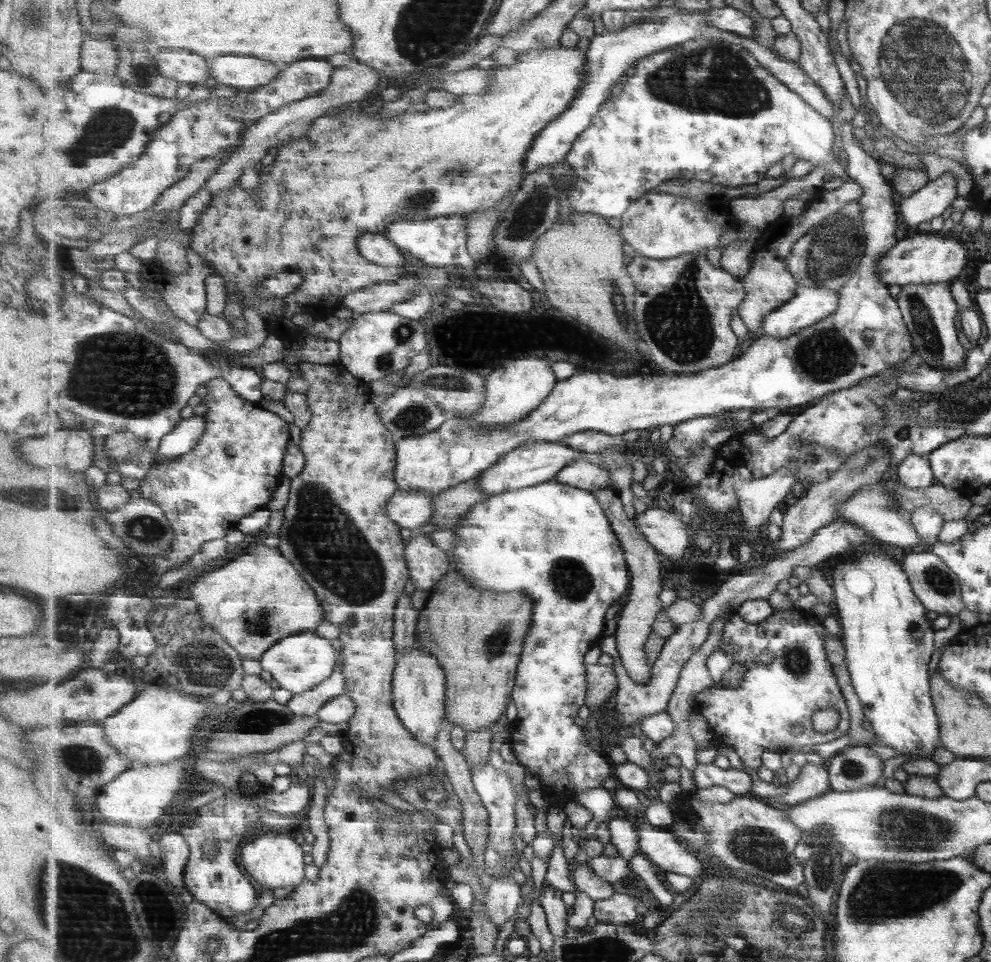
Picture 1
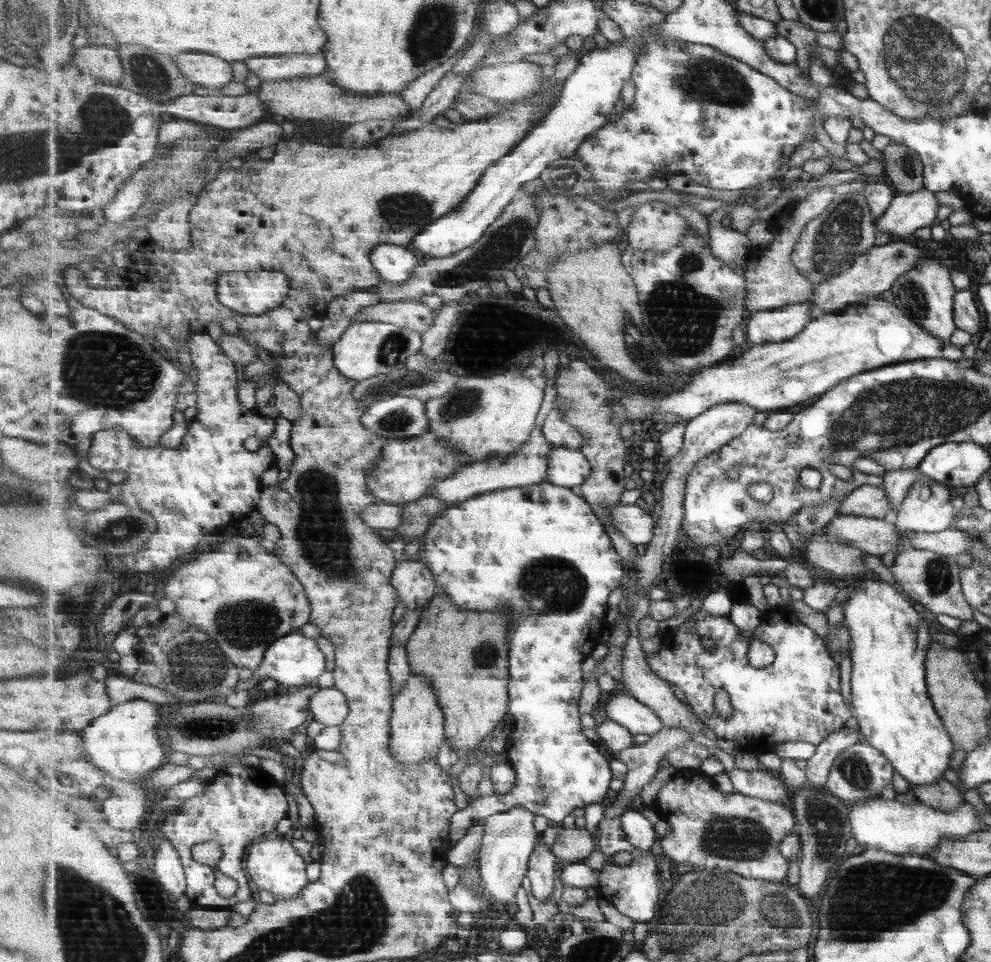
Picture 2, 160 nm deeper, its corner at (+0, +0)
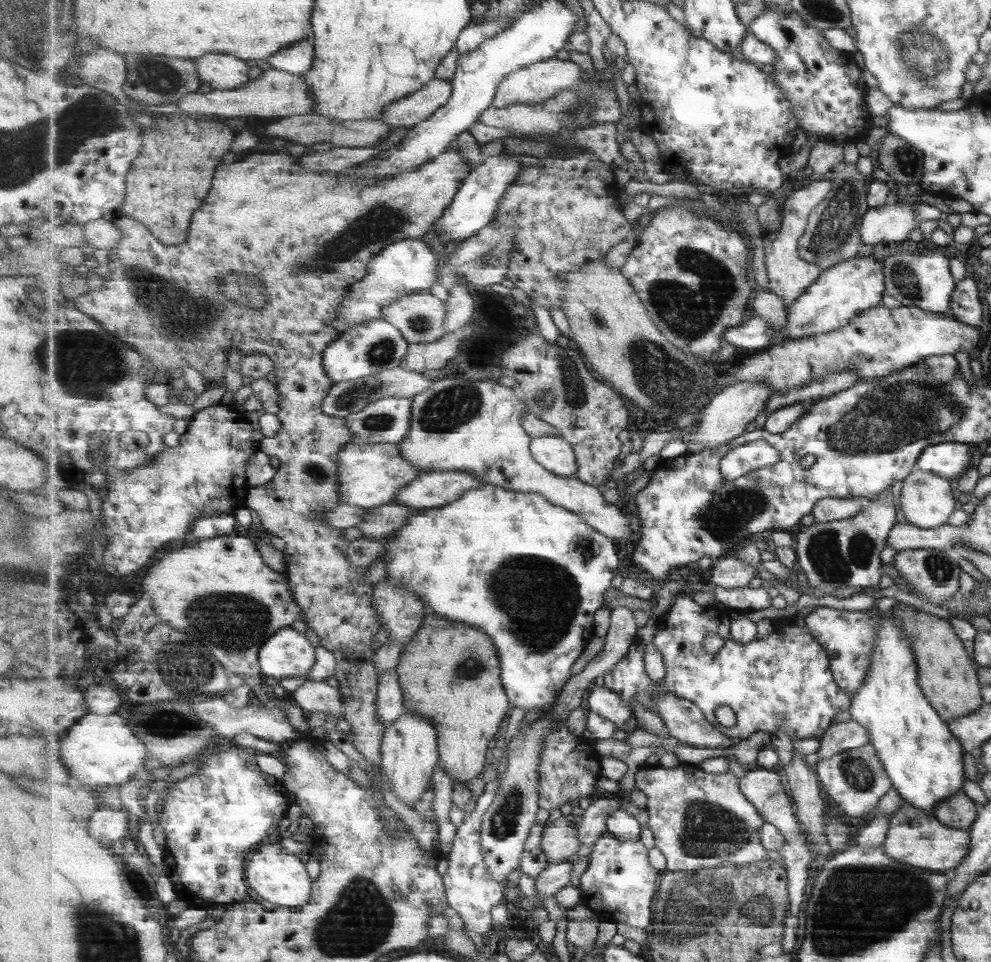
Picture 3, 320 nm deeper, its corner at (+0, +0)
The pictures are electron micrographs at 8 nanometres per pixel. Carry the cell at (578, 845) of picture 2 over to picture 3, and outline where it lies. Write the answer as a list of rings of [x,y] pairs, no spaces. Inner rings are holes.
[[[561,817],[545,823],[541,848],[551,864],[573,861],[581,855],[578,829],[573,826],[569,817]]]

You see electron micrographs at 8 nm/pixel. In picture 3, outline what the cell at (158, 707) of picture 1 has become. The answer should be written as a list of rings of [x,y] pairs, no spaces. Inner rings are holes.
[[[121,712],[84,714],[61,736],[59,752],[76,785],[84,784],[99,790],[131,781],[143,769],[143,762],[149,759],[146,746],[132,732],[125,714]]]

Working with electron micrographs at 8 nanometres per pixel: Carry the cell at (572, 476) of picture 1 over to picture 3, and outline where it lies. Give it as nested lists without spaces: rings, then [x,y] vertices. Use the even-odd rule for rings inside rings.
[[[561,436],[532,438],[530,449],[547,469],[562,477],[573,477],[578,471],[577,455],[568,440]]]

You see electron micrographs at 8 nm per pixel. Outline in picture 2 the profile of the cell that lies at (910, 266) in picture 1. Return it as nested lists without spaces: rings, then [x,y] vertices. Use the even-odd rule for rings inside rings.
[[[893,239],[882,245],[872,245],[863,254],[853,260],[851,266],[841,274],[825,280],[814,288],[815,296],[812,299],[815,314],[823,316],[847,309],[852,304],[877,299],[879,295],[890,288],[891,283],[898,274],[905,273],[917,261],[927,260],[923,258],[920,250],[909,242]]]

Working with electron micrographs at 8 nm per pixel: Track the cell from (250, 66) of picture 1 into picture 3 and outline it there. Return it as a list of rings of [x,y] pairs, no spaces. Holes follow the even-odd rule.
[[[307,38],[283,48],[276,55],[269,57],[267,62],[271,68],[275,67],[275,70],[304,77],[311,70],[315,57],[313,38]]]

